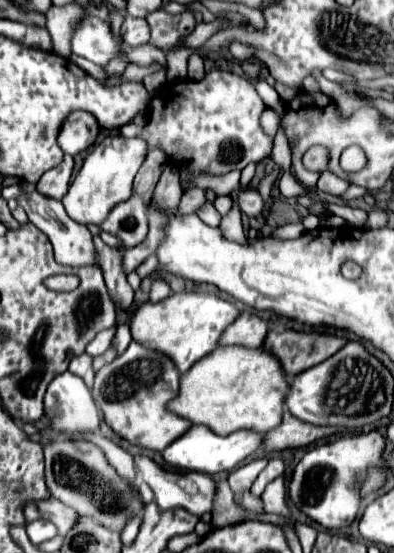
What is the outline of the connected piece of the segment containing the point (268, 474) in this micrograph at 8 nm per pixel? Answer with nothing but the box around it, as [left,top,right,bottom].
[251,458,285,496]

